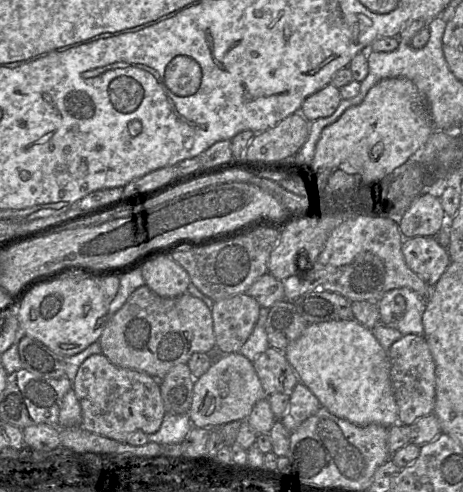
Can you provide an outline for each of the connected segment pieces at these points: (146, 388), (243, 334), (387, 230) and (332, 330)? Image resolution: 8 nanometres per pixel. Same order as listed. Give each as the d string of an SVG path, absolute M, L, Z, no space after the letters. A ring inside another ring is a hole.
M102 353L89 356L80 365L72 381L72 389L79 400L82 410L80 426L90 432L119 442L126 442L129 435L137 430L141 430L146 434L155 433L159 430L166 414L160 383L157 379L143 372L116 366Z
M246 292L213 303L215 346L222 354L239 352L256 325L260 309Z
M366 214L347 217L331 231L315 262L309 261L307 258L302 259L299 274L311 271L315 263L340 267L350 264L359 254L370 252L381 258L385 266L383 294L392 289L406 287L416 292L420 298L427 302L432 296L433 287L425 283L407 266L402 254L403 240L404 237L400 232L396 217Z
M358 321L308 324L301 336L287 346L284 355L299 381L311 390L322 407L336 417L359 426L379 424L390 428L398 423L388 351L377 341L371 329Z

